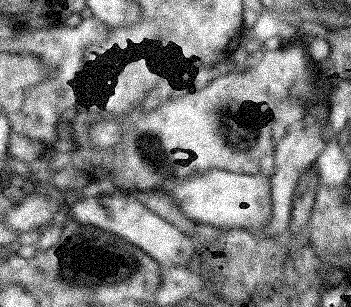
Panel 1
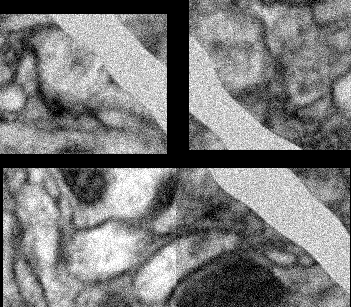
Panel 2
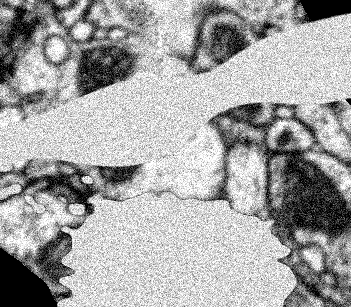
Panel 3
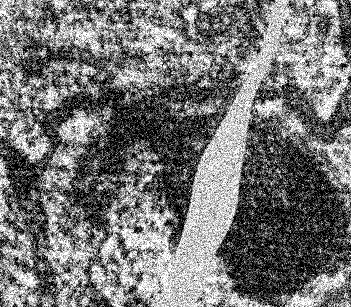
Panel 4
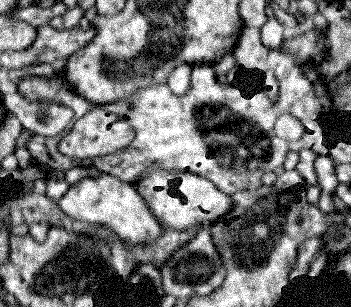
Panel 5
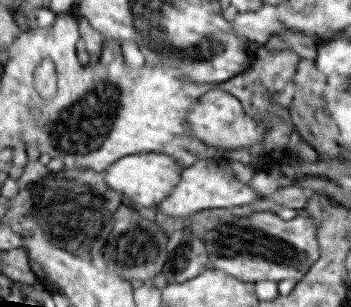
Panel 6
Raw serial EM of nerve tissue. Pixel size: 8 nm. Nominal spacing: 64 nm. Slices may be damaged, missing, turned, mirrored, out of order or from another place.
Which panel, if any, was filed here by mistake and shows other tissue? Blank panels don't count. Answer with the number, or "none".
4

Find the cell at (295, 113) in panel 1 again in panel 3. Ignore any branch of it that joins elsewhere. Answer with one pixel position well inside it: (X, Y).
(82, 32)

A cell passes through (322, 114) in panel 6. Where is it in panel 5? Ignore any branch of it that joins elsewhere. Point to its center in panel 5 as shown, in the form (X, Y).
(2, 146)

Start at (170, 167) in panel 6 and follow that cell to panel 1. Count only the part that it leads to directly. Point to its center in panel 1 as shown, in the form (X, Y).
(222, 199)

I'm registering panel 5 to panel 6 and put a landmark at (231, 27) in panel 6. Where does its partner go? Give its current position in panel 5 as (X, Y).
(78, 41)

